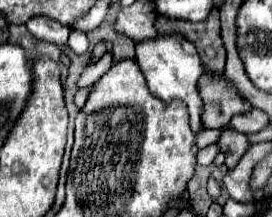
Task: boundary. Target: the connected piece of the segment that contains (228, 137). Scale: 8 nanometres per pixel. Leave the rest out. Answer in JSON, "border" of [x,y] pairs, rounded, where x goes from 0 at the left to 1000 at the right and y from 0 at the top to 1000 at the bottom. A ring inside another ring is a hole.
{"border":[[[838,590],[838,599],[824,599],[824,608],[809,618],[794,673],[809,682],[809,700],[831,710],[831,747],[824,747],[824,756],[831,756],[838,774],[853,774],[853,765],[882,737],[882,719],[904,700],[912,645],[904,645],[897,618]]]}

